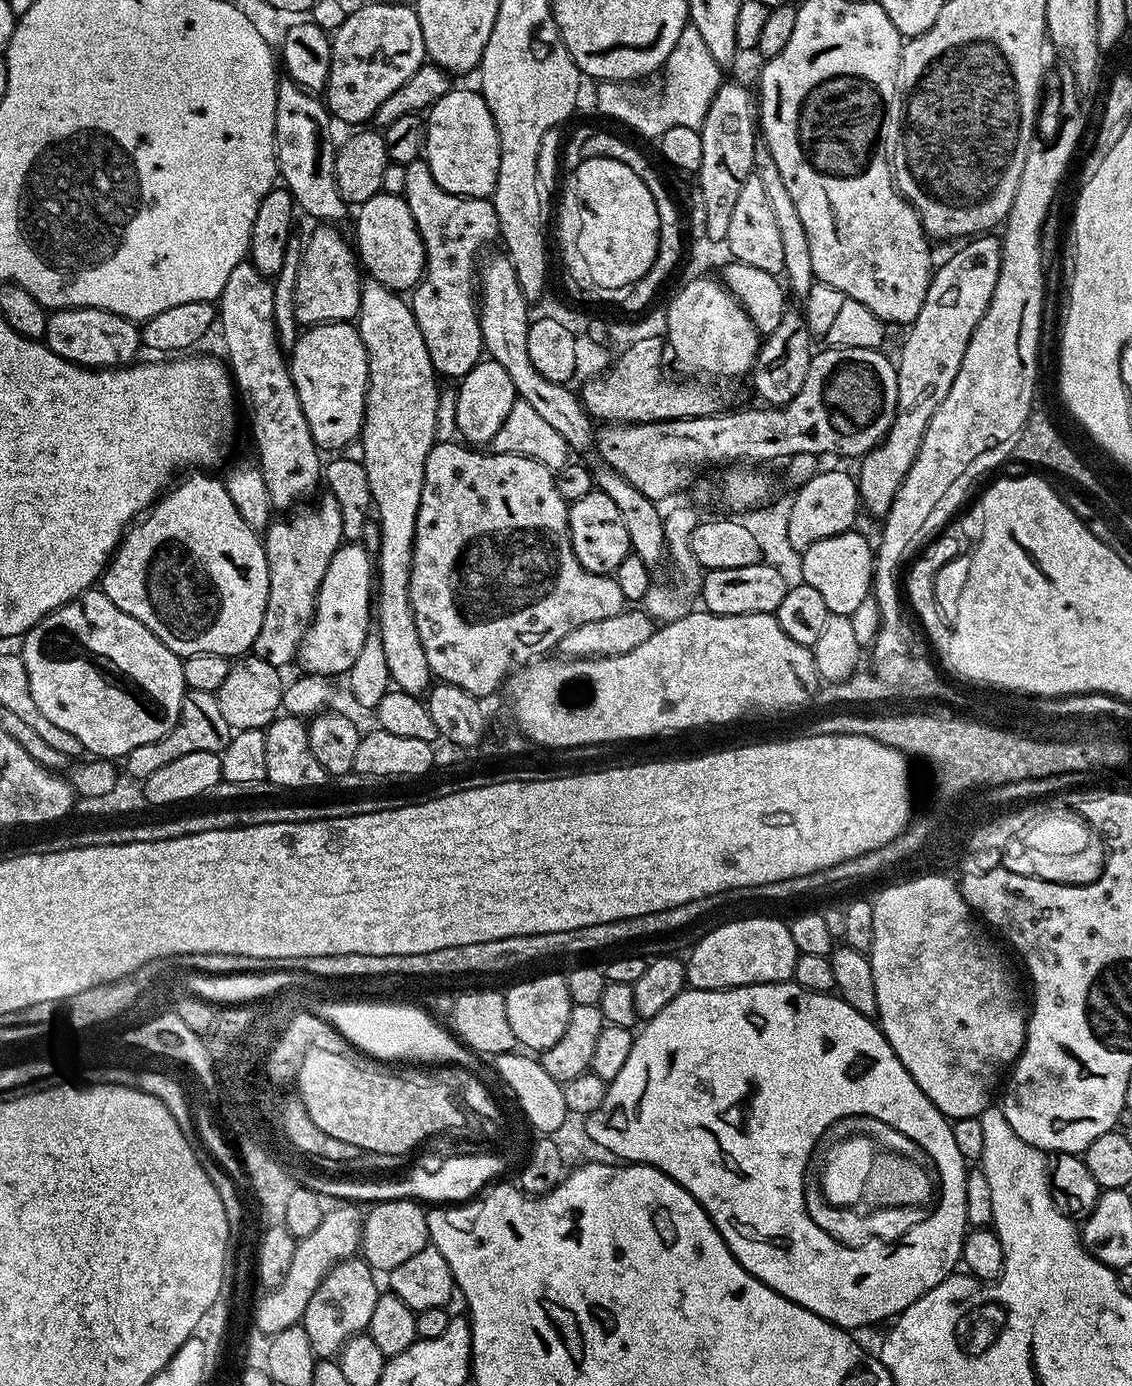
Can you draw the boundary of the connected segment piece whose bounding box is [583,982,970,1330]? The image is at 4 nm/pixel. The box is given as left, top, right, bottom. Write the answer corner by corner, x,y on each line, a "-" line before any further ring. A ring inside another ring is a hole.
794,982
783,984
751,984
741,988
719,988
718,990
702,990
688,988
670,1002
670,1006
647,1021
635,1033
630,1055
622,1065
618,1078
610,1081
606,1090
606,1098
602,1098
602,1106
591,1112
583,1121
584,1129
593,1145
598,1149
605,1148
613,1152
615,1159
629,1164
648,1164
651,1168
662,1170
671,1180
678,1182
687,1192
692,1193
706,1214
714,1222
714,1226
722,1234
726,1246
734,1254
734,1258
754,1278
758,1278
770,1290
782,1294
790,1302
818,1314
826,1322
836,1324
839,1328
857,1330
867,1324
880,1324
891,1321
906,1311
922,1294
934,1290
946,1277
953,1275
961,1263
960,1251
964,1245
964,1234
970,1225
966,1214
948,1214
946,1204
938,1202
929,1212
925,1224
916,1228
912,1236
903,1238
894,1249
871,1249
869,1252
844,1252
828,1236
816,1232
812,1228
812,1218
800,1204
800,1168
804,1168
804,1156
808,1156
808,1147
814,1142
821,1142
824,1124
832,1120
833,1114
843,1112
872,1112
872,1116
884,1116
888,1123
896,1123
896,1110
920,1106
926,1099
920,1087
910,1078
906,1066
894,1054
890,1042
880,1030
875,1019
858,1014
854,1006
835,994
827,992
806,992

